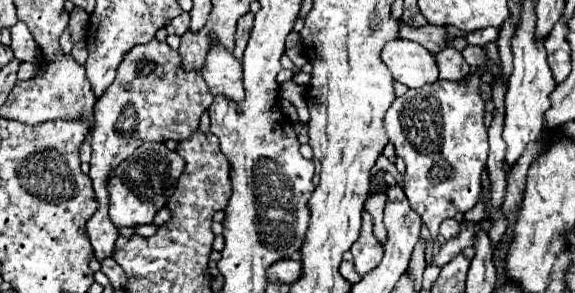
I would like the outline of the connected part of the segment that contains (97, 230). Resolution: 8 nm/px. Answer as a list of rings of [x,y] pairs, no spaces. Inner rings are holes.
[[[153,38],[146,44],[138,44],[132,50],[128,50],[128,54],[124,56],[124,62],[120,62],[120,66],[118,66],[118,74],[116,74],[112,86],[108,86],[108,90],[94,104],[96,124],[94,124],[92,142],[90,142],[92,144],[92,160],[90,160],[88,176],[92,178],[92,190],[96,194],[98,210],[86,222],[86,232],[88,232],[88,238],[92,242],[92,248],[94,248],[98,260],[112,254],[114,242],[118,238],[118,228],[114,226],[114,222],[110,222],[110,216],[108,216],[108,194],[110,194],[108,180],[110,180],[110,174],[114,172],[114,168],[124,158],[132,156],[132,152],[144,142],[166,142],[170,138],[180,142],[182,138],[188,138],[198,128],[200,116],[212,104],[212,100],[214,100],[214,96],[208,92],[208,86],[206,86],[200,70],[192,70],[192,72],[182,70],[178,52],[172,50],[166,42],[158,42],[156,38]]]

